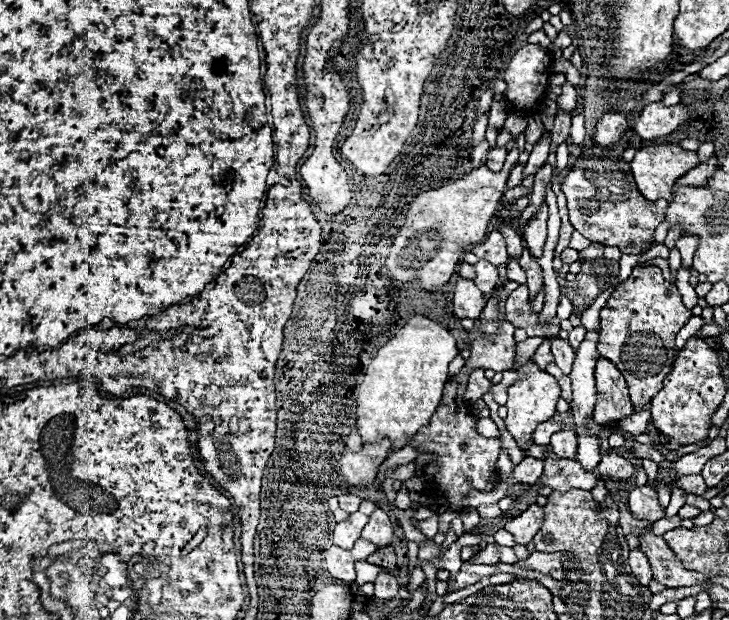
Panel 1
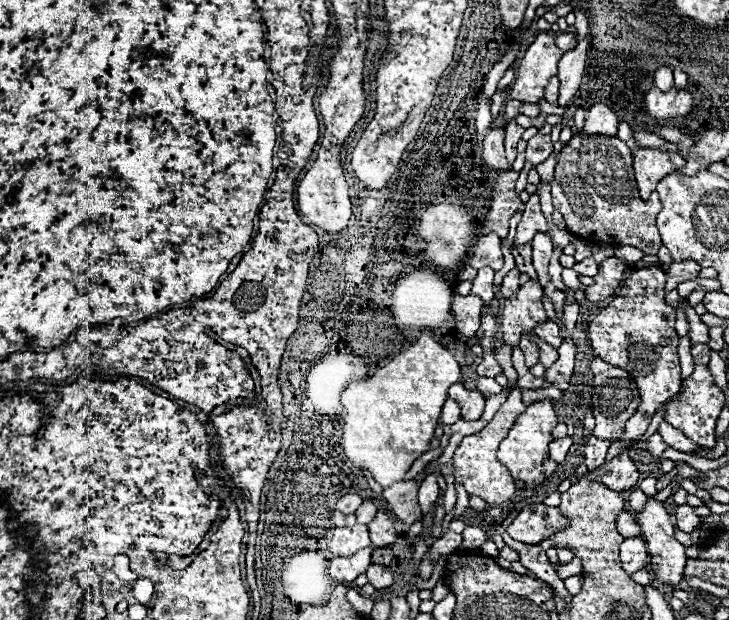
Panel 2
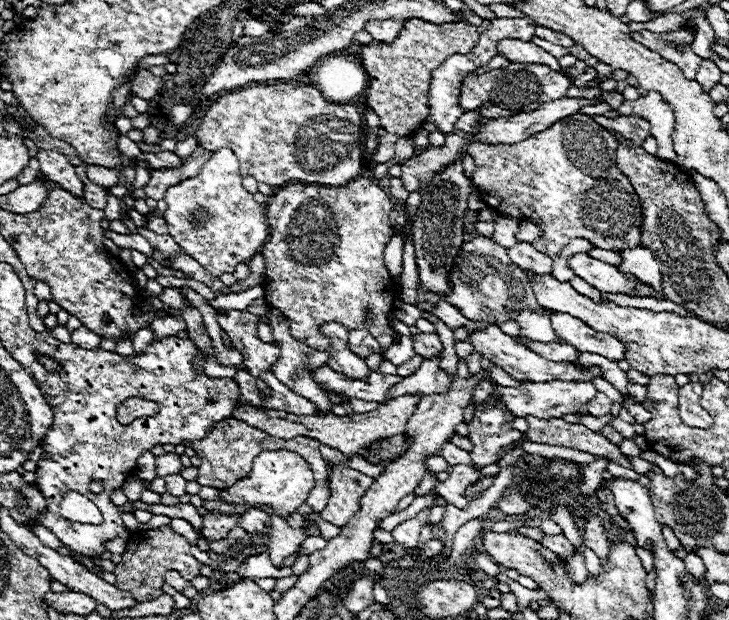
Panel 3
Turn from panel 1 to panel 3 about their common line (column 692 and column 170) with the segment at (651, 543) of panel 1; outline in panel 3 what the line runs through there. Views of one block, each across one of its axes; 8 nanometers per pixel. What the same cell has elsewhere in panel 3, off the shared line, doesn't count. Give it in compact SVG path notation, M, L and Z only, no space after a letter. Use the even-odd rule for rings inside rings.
M170 570L170 572L166 572L166 576L164 576L164 582L166 584L170 584L176 592L182 592L186 598L196 598L198 596L198 592L196 592L196 588L188 582L188 580L184 580L178 572L174 572L174 570Z

